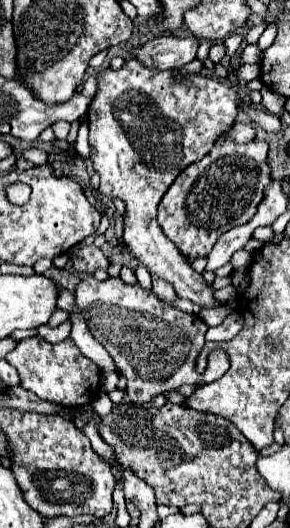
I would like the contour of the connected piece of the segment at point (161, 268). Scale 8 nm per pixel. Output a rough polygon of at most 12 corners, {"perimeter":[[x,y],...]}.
{"perimeter":[[134,59],[88,111],[98,191],[178,297],[214,291],[156,223],[178,173],[236,123],[240,95]]}

